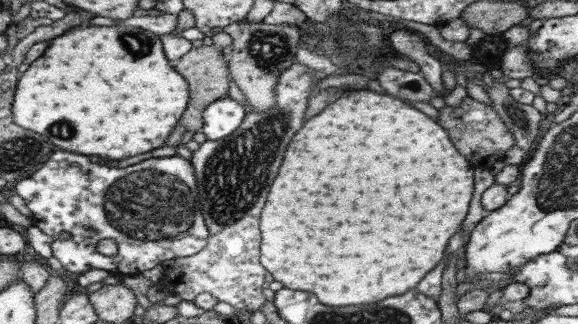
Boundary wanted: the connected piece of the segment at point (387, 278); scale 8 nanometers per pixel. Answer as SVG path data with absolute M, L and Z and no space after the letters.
M366 88L358 91L346 90L346 92L350 94L328 104L320 114L306 120L304 126L292 136L284 152L284 162L280 164L278 174L274 182L270 184L266 204L260 212L260 236L262 238L260 238L259 263L272 276L272 280L280 282L284 288L312 292L318 298L318 302L326 306L374 304L388 296L398 296L414 288L420 282L420 278L426 272L430 272L442 258L448 238L456 232L460 222L466 218L468 202L472 196L472 168L466 164L462 156L458 156L446 132L438 124L434 124L422 112L406 106L404 102L368 92Z

